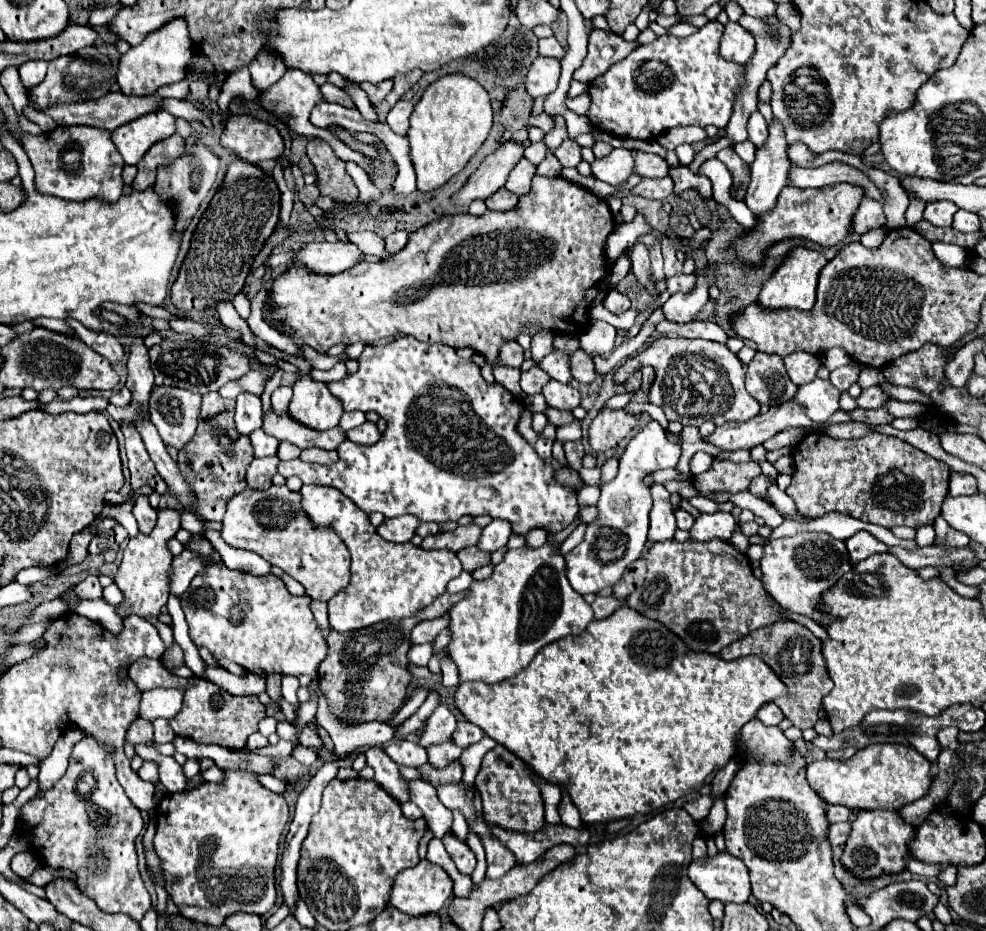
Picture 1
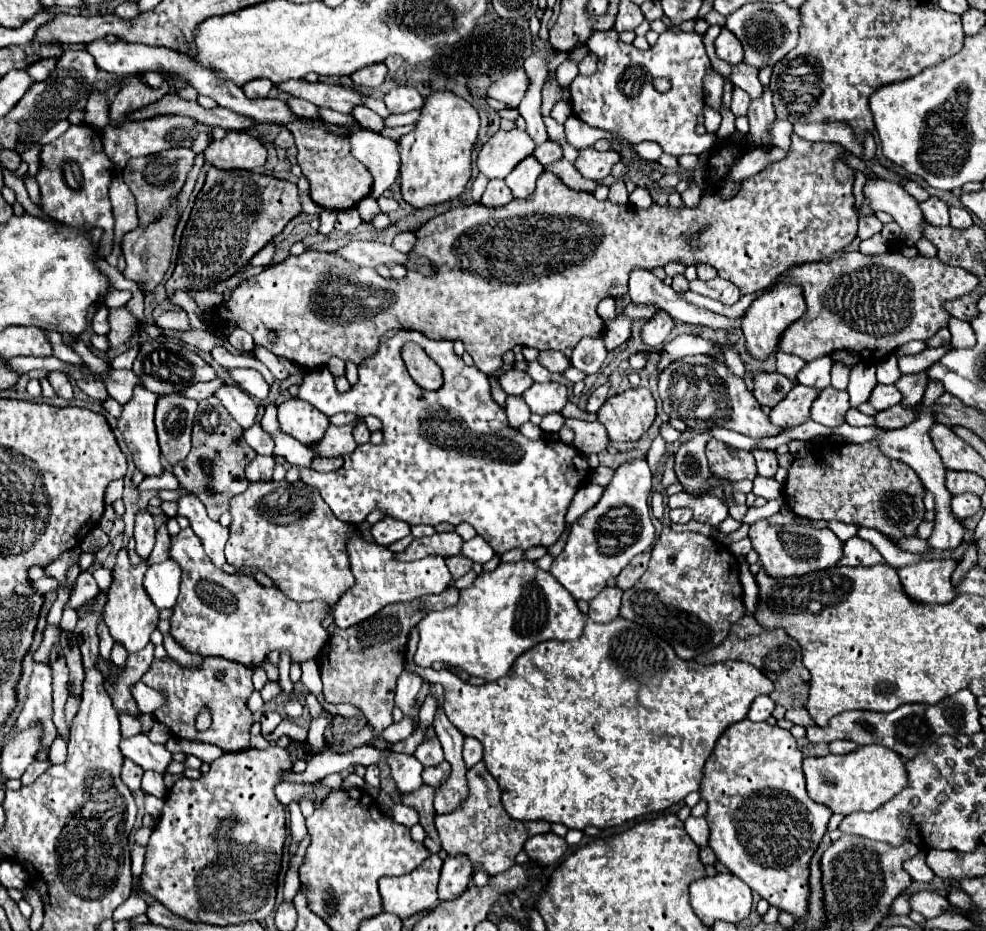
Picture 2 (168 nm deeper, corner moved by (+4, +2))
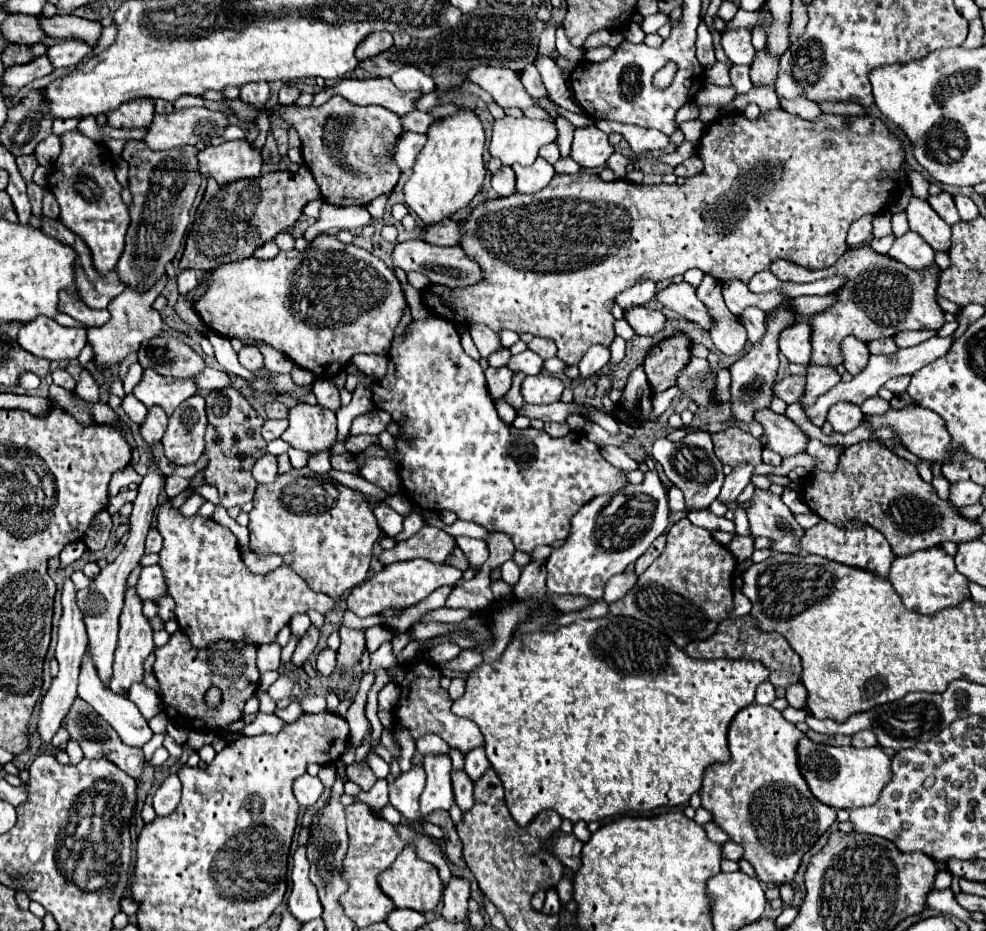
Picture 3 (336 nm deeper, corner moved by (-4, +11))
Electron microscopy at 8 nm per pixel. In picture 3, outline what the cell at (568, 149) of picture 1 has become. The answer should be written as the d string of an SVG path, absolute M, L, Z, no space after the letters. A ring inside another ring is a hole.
M549 143L549 145L545 145L545 147L539 151L539 155L541 155L545 161L549 161L551 165L561 157L561 155L559 155L559 147L557 147L557 143Z

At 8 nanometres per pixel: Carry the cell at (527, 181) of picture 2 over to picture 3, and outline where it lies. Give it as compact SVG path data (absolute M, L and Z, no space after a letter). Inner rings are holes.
M537 157L537 161L529 167L513 165L513 171L517 175L517 193L537 193L541 191L555 175L553 167Z

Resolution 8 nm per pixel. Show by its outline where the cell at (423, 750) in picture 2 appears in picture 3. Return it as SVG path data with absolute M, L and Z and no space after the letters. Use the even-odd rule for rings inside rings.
M425 755L423 765L427 773L427 785L421 795L421 813L429 815L435 809L449 811L455 803L449 755Z

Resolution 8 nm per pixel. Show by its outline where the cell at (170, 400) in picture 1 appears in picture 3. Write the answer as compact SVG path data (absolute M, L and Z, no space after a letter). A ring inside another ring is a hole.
M201 395L189 397L169 417L169 429L161 439L165 447L165 457L175 465L195 463L205 449L205 429L205 399Z

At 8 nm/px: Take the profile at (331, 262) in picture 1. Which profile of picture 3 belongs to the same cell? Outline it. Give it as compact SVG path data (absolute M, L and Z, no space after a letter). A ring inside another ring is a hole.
M405 241L405 243L397 243L395 251L393 251L393 263L397 267L401 267L403 271L419 271L423 275L427 275L431 279L431 283L437 285L447 285L451 289L455 287L471 287L477 285L479 281L483 281L483 271L479 267L477 261L473 261L461 247L437 247L425 241Z

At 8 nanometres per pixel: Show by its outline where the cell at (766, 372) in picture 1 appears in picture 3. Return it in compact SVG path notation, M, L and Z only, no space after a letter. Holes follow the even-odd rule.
M789 375L787 379L775 385L775 397L783 399L785 403L799 401L803 393L805 393L805 377L799 377L799 375Z

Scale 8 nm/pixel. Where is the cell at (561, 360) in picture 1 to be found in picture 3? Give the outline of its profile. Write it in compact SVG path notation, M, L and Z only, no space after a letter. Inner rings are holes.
M527 349L527 351L519 353L519 355L513 355L509 359L507 367L511 371L523 371L525 375L539 375L543 371L543 359L537 353L531 353Z

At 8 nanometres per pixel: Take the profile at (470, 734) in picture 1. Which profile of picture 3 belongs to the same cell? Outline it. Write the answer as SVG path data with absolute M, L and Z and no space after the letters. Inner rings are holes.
M483 747L481 749L473 749L469 755L465 755L465 767L463 767L463 771L467 773L467 777L473 783L477 783L487 769L489 769L489 761L485 757L485 749Z

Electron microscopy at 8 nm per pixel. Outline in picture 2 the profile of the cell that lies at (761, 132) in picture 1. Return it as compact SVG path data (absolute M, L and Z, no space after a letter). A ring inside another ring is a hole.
M733 88L733 102L731 102L731 112L735 116L747 116L751 98L747 92L743 92L741 88Z

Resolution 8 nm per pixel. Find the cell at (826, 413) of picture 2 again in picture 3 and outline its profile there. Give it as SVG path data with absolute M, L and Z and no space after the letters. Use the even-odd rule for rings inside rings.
M839 403L835 405L835 409L831 409L831 413L827 415L827 421L831 423L835 433L849 433L855 427L859 427L859 421L863 421L863 413L857 405Z

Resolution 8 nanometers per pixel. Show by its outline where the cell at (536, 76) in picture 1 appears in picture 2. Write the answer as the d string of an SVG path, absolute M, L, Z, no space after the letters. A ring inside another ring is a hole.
M515 68L511 72L507 72L501 80L491 84L491 90L487 92L491 98L507 102L511 108L517 108L519 102L523 100L523 96L527 94L531 80L525 72L525 68Z

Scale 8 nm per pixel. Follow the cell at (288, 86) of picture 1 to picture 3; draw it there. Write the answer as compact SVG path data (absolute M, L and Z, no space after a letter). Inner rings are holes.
M389 77L375 79L341 79L333 89L325 87L311 101L311 107L321 107L331 95L341 95L355 105L383 105L397 115L407 115L415 111L417 99L423 95L419 91L399 91Z

